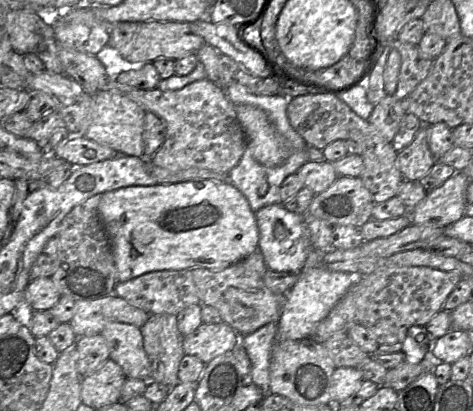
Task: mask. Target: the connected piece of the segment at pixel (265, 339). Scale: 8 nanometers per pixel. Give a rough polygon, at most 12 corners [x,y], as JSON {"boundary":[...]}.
{"boundary":[[277,323],[240,336],[251,361],[249,383],[269,393]]}

